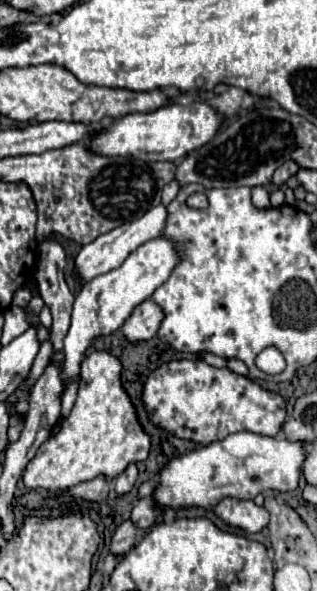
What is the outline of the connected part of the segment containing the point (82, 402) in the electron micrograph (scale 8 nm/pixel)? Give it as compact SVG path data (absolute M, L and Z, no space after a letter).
M94 350L82 362L80 388L70 416L64 420L60 432L46 440L24 470L26 488L44 488L50 492L78 486L98 474L116 478L128 464L136 464L150 454L150 436L138 422L136 408L120 380L120 358L108 350Z

